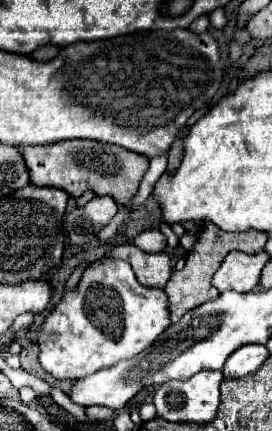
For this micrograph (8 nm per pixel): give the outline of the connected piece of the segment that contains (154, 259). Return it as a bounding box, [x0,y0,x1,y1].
[106,244,172,288]

